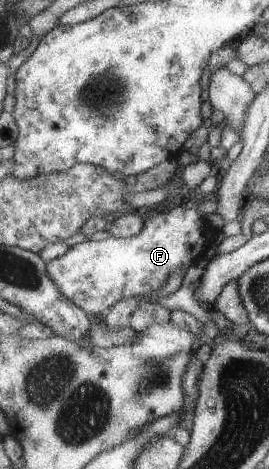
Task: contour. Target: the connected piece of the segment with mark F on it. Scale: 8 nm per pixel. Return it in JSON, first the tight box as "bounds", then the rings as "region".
{"bounds":[47,197,218,317],"region":[[[192,197],[189,201],[183,202],[165,213],[145,216],[143,231],[139,232],[133,239],[117,239],[110,236],[104,240],[85,239],[77,245],[73,245],[67,253],[47,261],[47,271],[50,280],[61,289],[59,293],[67,299],[71,299],[75,305],[84,309],[92,317],[99,315],[102,317],[116,303],[122,299],[135,297],[137,295],[147,295],[151,291],[159,291],[167,285],[169,277],[175,275],[177,271],[189,271],[197,259],[203,259],[207,251],[211,249],[218,229],[215,229],[203,219],[204,215],[199,213],[200,199]]]}

